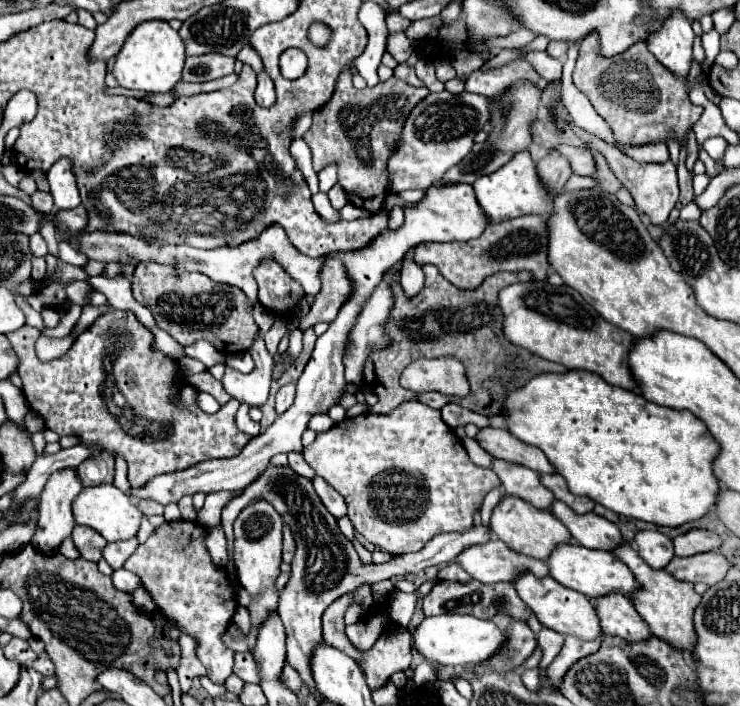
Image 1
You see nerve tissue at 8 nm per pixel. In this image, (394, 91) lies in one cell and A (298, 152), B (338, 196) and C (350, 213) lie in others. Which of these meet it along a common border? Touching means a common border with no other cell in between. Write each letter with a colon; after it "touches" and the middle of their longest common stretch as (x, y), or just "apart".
A: touches (311, 154)
B: touches (344, 191)
C: touches (360, 208)

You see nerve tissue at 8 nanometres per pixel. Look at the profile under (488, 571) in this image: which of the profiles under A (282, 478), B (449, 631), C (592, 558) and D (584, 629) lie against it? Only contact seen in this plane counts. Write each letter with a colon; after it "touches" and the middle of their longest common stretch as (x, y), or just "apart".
A: touches (470, 546)
B: apart
C: touches (548, 567)
D: touches (531, 573)

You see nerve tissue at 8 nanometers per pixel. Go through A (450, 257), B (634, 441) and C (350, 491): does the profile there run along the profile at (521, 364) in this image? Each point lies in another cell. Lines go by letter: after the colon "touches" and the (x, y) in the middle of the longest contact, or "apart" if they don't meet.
A: touches (482, 282)
B: touches (527, 383)
C: touches (405, 401)

